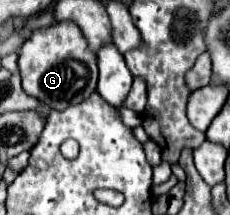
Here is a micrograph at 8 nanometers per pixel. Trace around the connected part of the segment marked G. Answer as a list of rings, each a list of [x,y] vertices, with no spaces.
[[[73,21],[35,29],[21,47],[19,69],[25,93],[55,111],[85,101],[97,89],[97,57],[93,57],[83,31]]]

